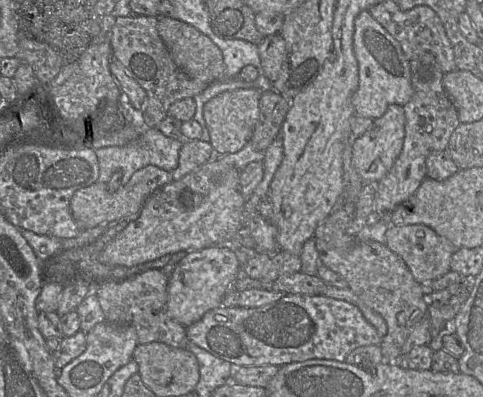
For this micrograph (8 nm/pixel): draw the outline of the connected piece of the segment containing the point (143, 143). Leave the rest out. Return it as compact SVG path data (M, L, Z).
M143 128L140 136L134 142L124 146L97 149L95 150L99 164L99 177L97 182L108 183L116 171L121 171L121 186L124 186L136 171L148 165L153 165L166 171L172 171L178 166L179 151L183 140L166 137L157 128Z

